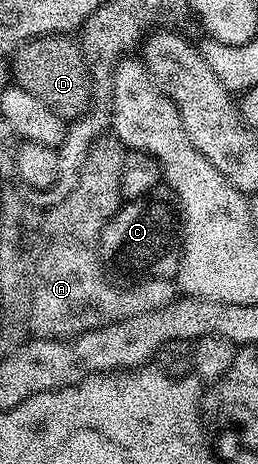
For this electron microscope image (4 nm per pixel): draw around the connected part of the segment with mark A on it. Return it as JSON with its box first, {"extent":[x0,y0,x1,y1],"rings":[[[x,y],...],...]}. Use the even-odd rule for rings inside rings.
{"extent":[30,136,179,338],"rings":[[[102,136],[98,138],[97,142],[91,148],[91,152],[87,152],[87,164],[83,164],[79,180],[75,184],[75,189],[66,196],[64,200],[59,200],[59,204],[54,207],[46,209],[43,216],[45,216],[45,223],[40,223],[39,234],[45,237],[45,251],[39,254],[39,261],[35,266],[35,285],[33,287],[33,303],[31,304],[30,319],[35,323],[35,330],[42,338],[52,338],[54,336],[59,338],[72,338],[75,334],[81,334],[85,330],[98,330],[101,326],[107,324],[115,324],[122,322],[128,318],[135,316],[143,316],[147,312],[155,312],[159,308],[167,308],[167,304],[171,304],[179,297],[179,291],[175,285],[174,279],[160,278],[159,280],[151,280],[150,282],[134,282],[132,284],[118,284],[105,273],[105,266],[101,263],[101,237],[103,236],[103,228],[117,215],[117,211],[123,205],[121,197],[121,189],[119,188],[119,180],[123,173],[123,160],[127,153],[126,147],[122,146],[121,141],[116,136]]]}

